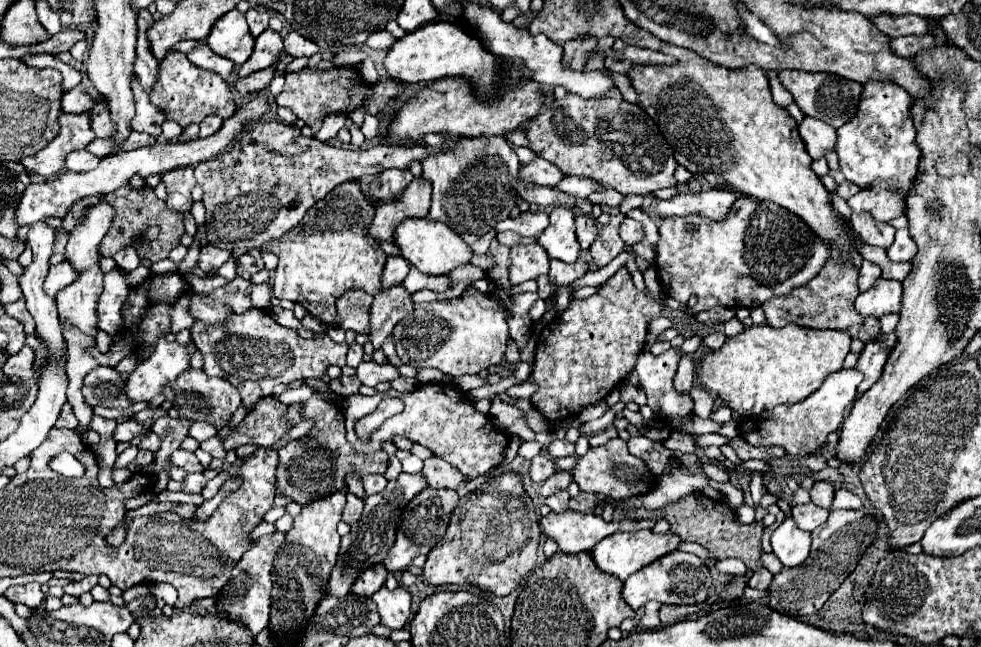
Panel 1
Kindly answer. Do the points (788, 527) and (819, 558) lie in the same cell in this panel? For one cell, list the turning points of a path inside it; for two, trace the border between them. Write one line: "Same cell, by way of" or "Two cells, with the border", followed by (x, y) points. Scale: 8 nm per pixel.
Two cells, with the border (782, 567), (797, 567), (798, 565), (801, 565), (804, 562), (804, 559), (807, 559), (809, 557), (812, 544), (812, 538), (810, 533)

